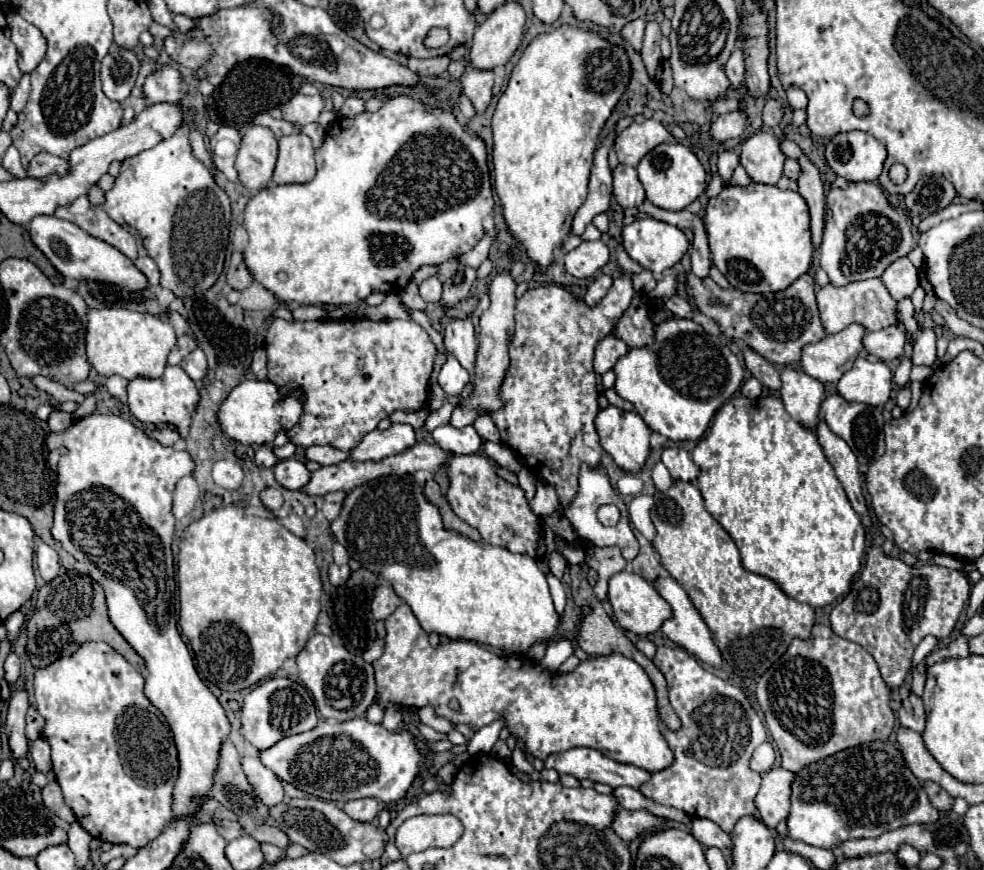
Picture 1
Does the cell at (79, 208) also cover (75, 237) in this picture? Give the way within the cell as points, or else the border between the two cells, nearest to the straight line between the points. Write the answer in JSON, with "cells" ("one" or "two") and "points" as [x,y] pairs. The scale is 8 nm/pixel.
{"cells":"two","points":[[58,219],[70,221],[70,223],[78,225],[86,233],[95,237]]}

